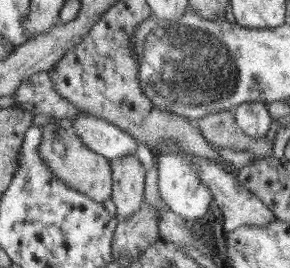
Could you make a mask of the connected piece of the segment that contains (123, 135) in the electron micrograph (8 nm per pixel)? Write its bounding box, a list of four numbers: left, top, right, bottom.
[72,113,139,160]

